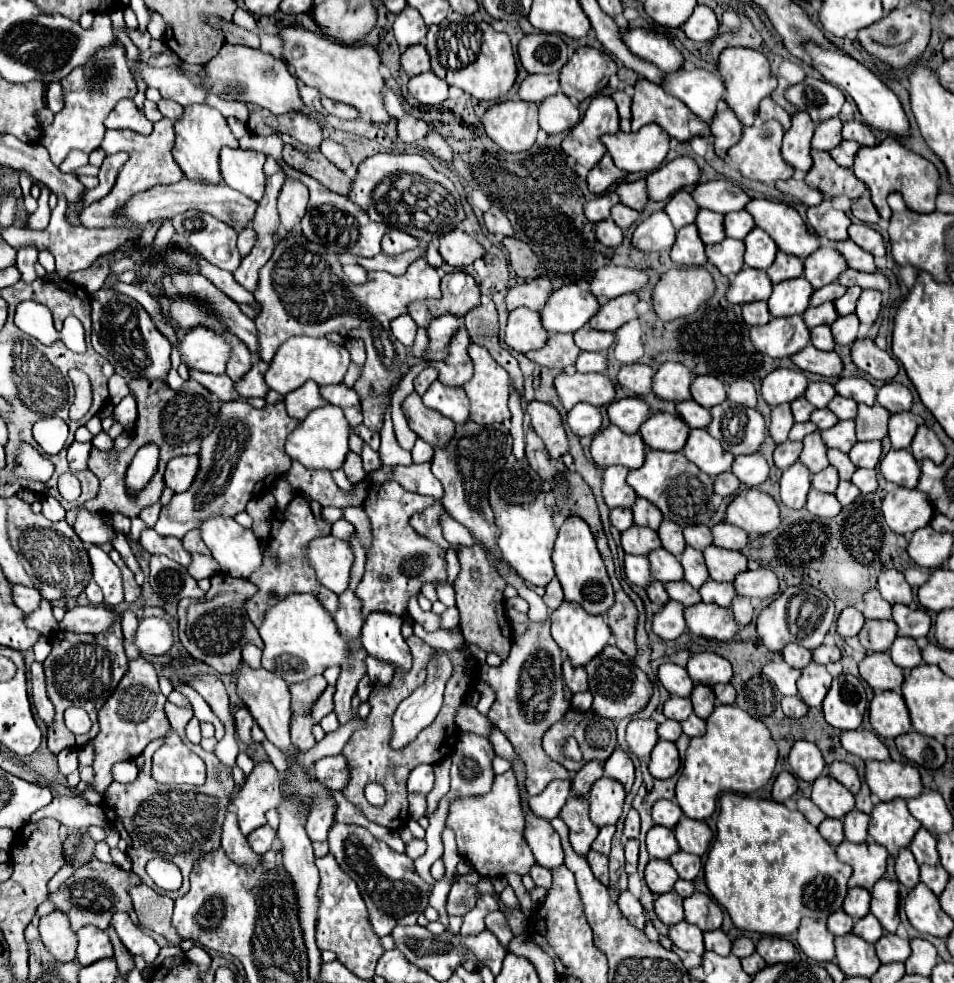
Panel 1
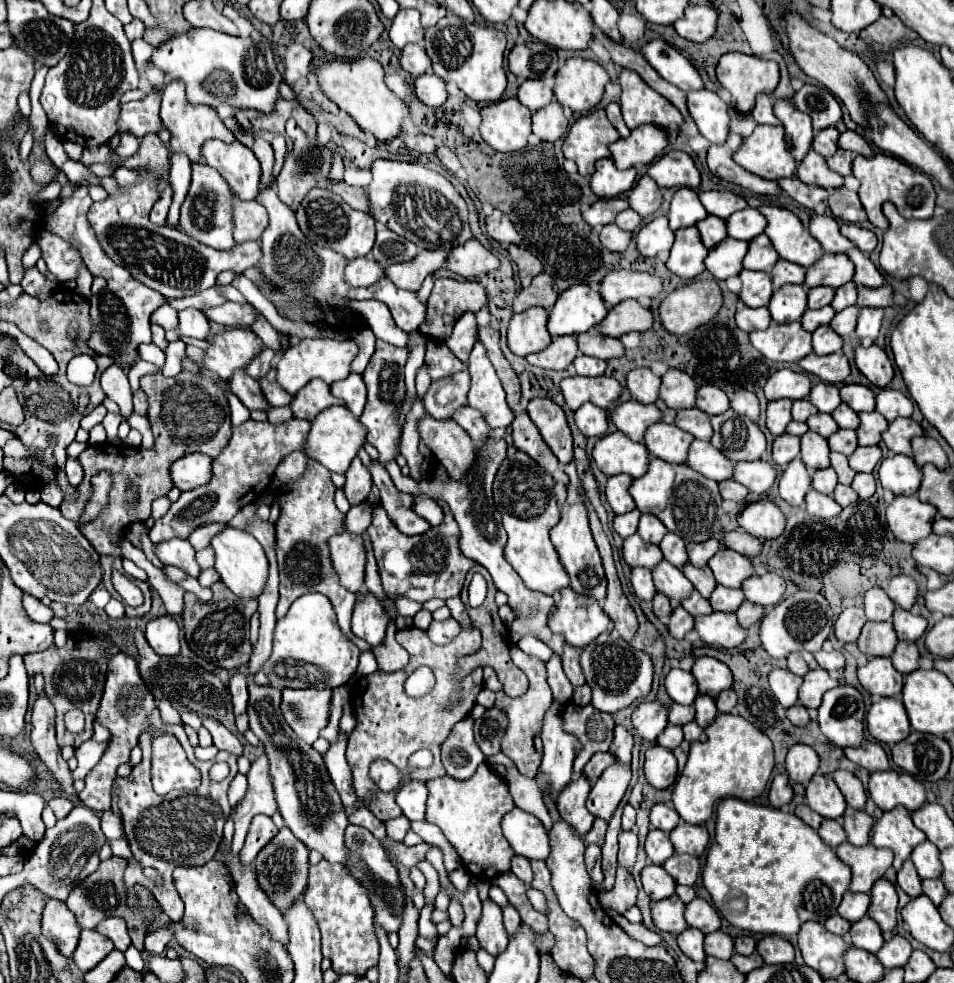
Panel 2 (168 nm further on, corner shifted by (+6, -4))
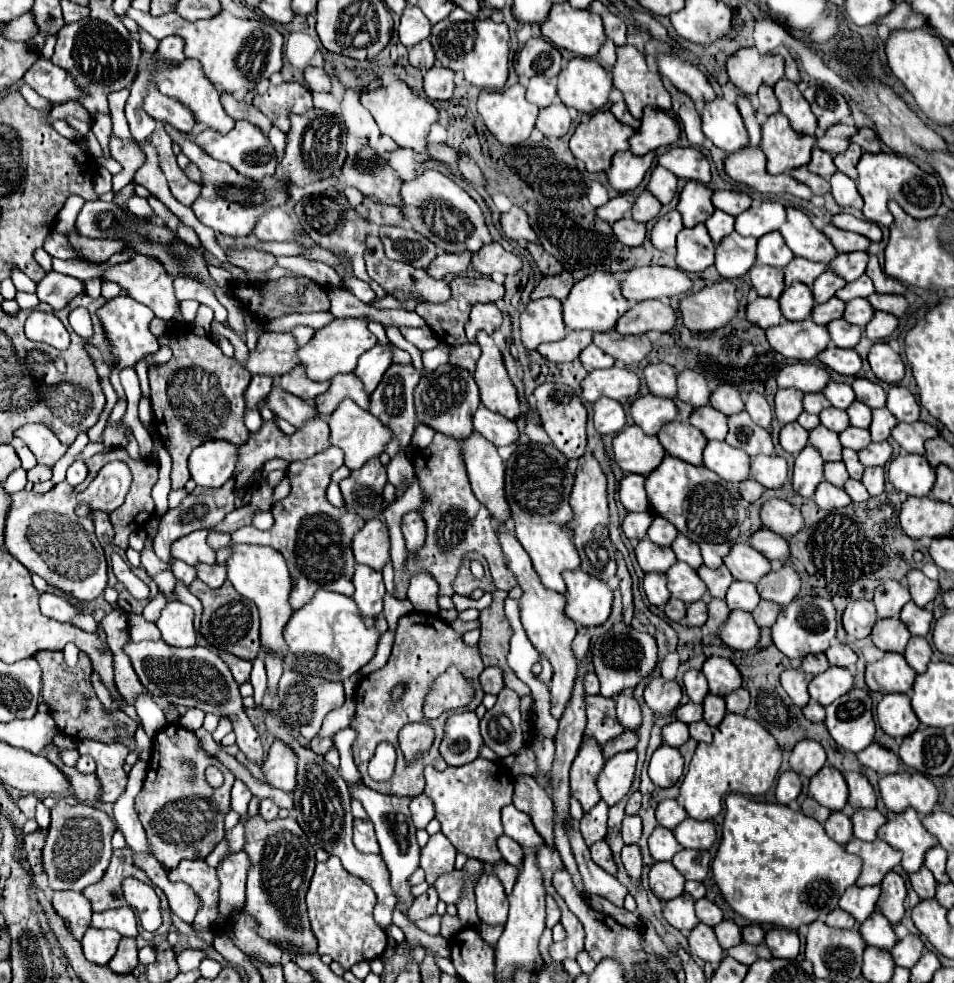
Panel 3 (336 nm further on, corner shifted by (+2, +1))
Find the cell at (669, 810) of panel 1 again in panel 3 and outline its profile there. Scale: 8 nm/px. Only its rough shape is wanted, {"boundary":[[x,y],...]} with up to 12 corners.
{"boundary":[[675,799],[657,805],[657,821],[675,829],[687,817]]}

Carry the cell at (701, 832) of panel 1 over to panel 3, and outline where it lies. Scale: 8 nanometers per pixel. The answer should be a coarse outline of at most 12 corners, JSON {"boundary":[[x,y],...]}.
{"boundary":[[691,817],[673,829],[687,849],[711,849],[713,823]]}

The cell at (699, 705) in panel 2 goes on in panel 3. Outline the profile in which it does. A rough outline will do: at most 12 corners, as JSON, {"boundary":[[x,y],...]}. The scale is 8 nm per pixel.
{"boundary":[[719,695],[705,697],[703,719],[711,727],[723,721],[727,713]]}

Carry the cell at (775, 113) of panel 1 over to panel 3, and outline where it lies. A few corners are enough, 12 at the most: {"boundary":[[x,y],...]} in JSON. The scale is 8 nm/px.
{"boundary":[[771,87],[757,93],[759,111],[767,117],[779,111]]}

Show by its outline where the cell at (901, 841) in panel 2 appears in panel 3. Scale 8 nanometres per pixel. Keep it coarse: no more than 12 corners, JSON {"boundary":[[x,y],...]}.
{"boundary":[[911,807],[879,827],[877,837],[903,853],[907,873],[937,845]]}

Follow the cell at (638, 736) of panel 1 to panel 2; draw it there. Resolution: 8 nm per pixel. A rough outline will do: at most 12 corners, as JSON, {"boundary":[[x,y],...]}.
{"boundary":[[641,702],[633,726],[643,740],[655,740],[667,726],[669,710]]}

